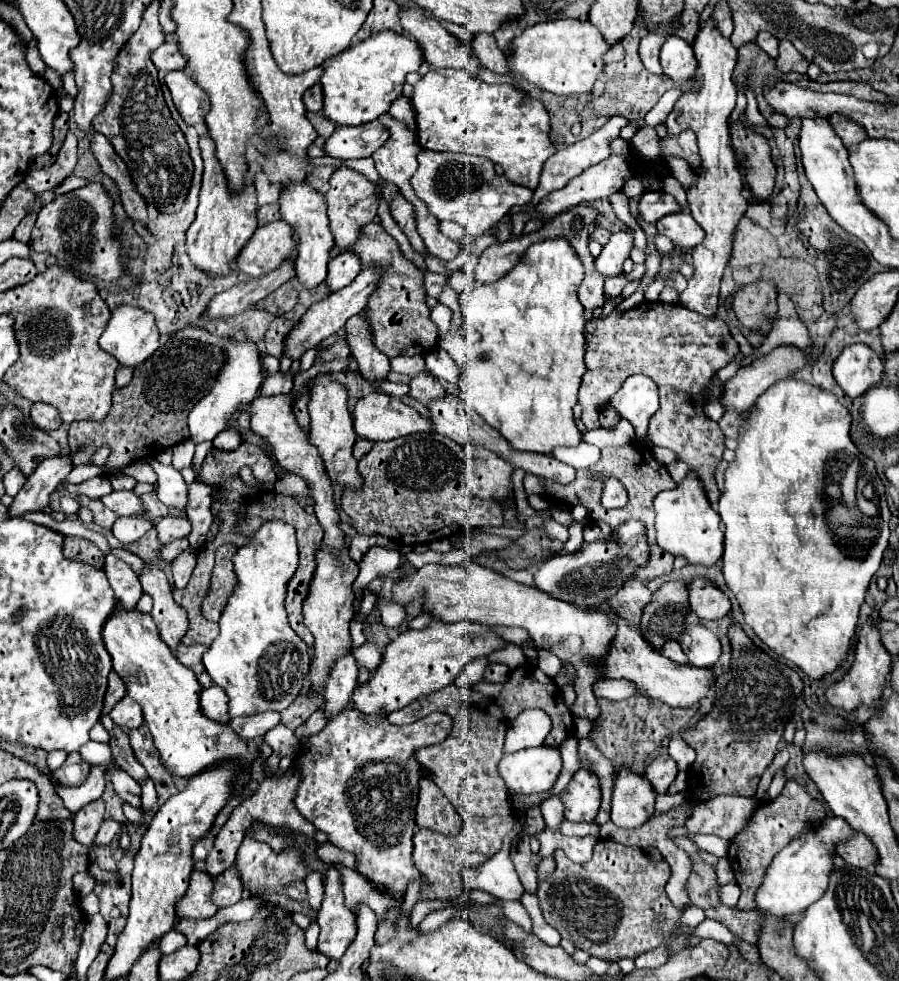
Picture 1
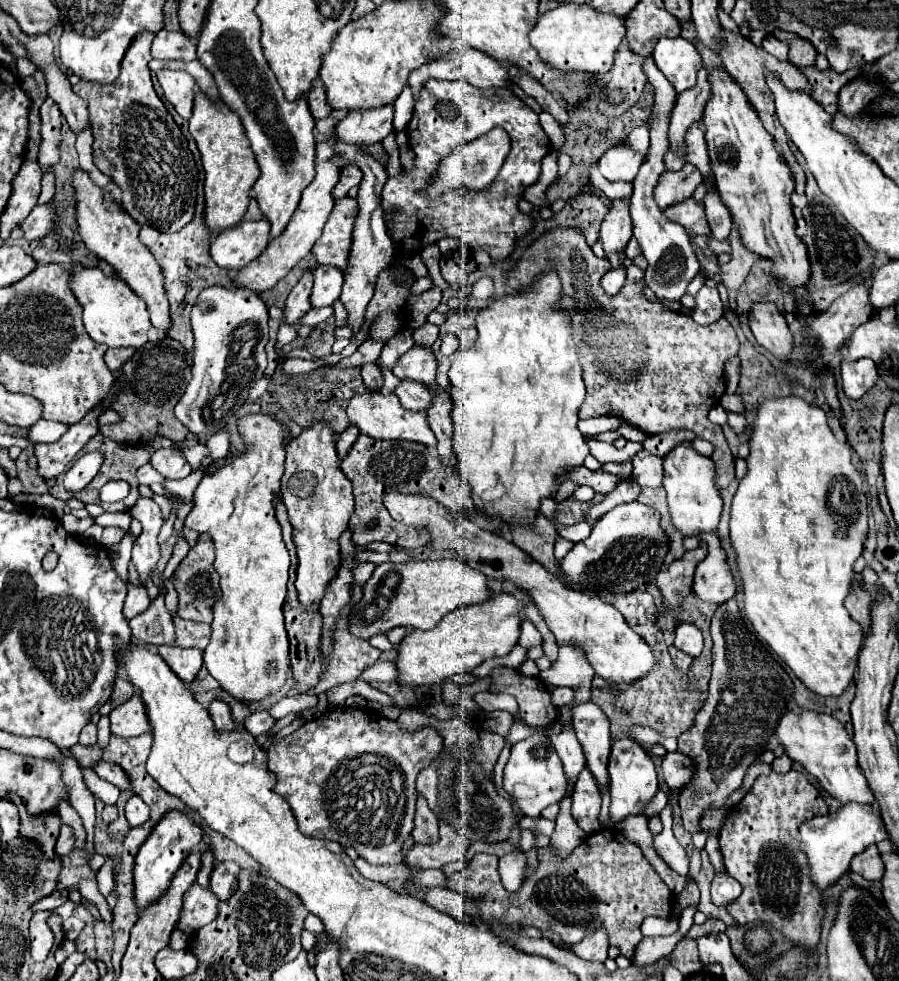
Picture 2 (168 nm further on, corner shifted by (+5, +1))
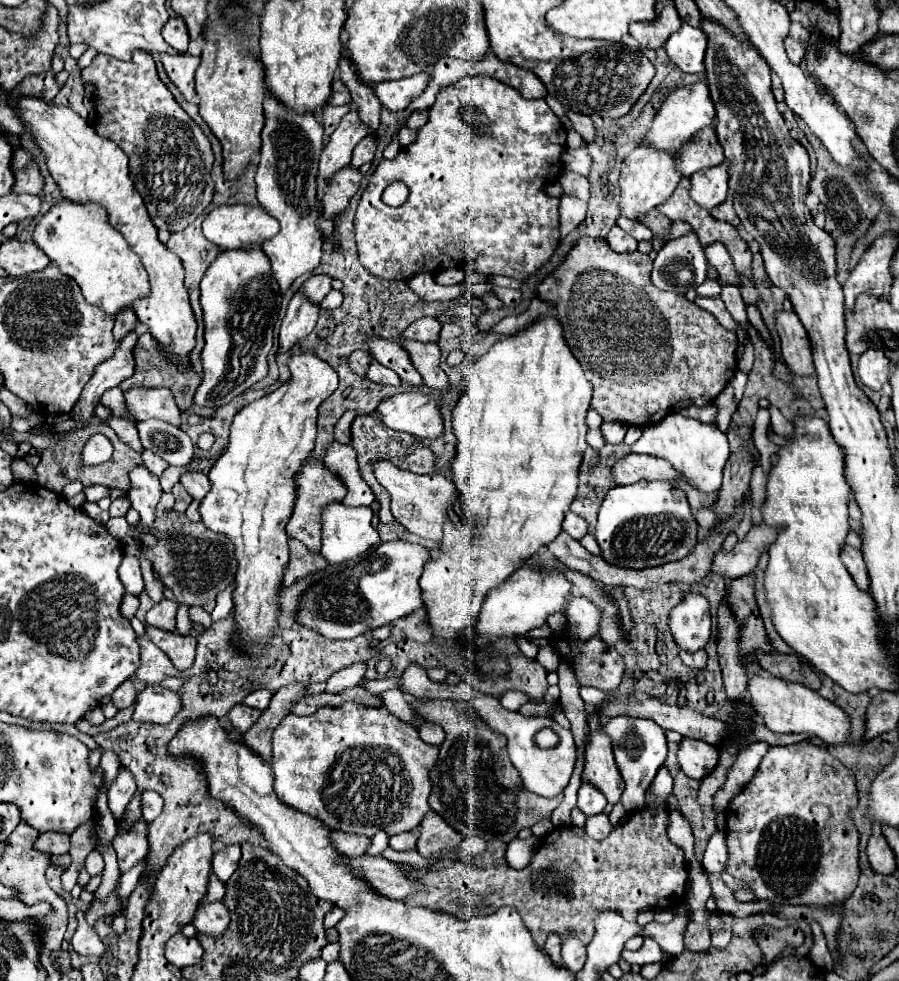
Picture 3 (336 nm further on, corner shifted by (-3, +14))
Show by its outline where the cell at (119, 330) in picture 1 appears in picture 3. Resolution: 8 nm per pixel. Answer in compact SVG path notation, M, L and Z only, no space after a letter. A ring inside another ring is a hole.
M60 200L38 218L32 230L34 244L58 266L58 270L70 276L82 290L88 304L100 306L106 314L114 316L120 310L132 306L136 298L148 294L148 274L132 248L108 224L108 212L100 204L74 204L72 200Z

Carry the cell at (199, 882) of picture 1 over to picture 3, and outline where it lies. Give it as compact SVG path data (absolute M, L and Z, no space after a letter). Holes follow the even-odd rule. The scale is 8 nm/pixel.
M214 902L214 904L200 904L192 924L196 926L198 934L220 938L226 932L228 922L230 922L228 908L222 902Z

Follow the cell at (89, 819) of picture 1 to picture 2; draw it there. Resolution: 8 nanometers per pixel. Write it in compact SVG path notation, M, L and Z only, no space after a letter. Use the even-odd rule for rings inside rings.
M62 825L60 837L58 837L58 841L56 841L56 853L62 855L62 857L68 855L68 853L74 849L74 843L76 843L76 839L74 839L72 827L70 827L70 825Z

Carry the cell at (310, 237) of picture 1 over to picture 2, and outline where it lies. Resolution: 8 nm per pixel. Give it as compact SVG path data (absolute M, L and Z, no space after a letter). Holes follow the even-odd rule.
M308 269L302 273L300 281L294 285L294 289L290 291L288 299L286 299L286 323L296 325L298 319L312 307L310 305L310 291L312 291L312 283L314 283L314 269Z

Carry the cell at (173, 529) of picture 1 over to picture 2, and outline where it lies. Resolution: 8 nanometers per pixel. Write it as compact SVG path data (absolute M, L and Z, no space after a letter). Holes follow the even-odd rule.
M264 415L242 417L238 425L244 439L250 441L248 451L244 451L242 457L232 457L230 463L214 475L204 475L198 485L198 493L194 493L194 507L184 519L184 529L188 527L190 531L212 535L216 547L216 571L220 573L222 597L212 607L212 637L204 649L204 665L220 687L236 701L254 703L280 691L290 675L290 641L282 617L290 555L282 541L282 529L272 507L272 499L280 491L280 479L284 473L286 429Z

